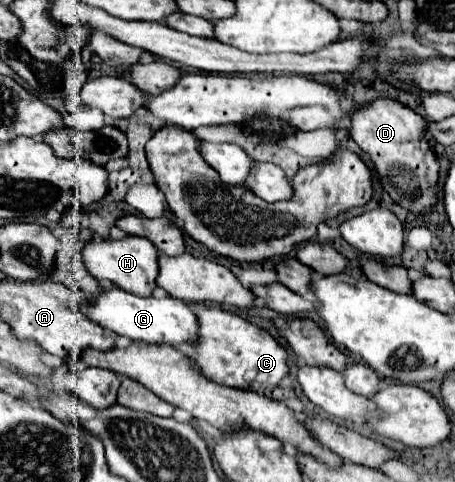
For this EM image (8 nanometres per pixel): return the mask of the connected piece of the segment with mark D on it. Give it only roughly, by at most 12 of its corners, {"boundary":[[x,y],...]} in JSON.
{"boundary":[[393,99],[351,113],[383,189],[417,217],[437,203],[427,119]]}

